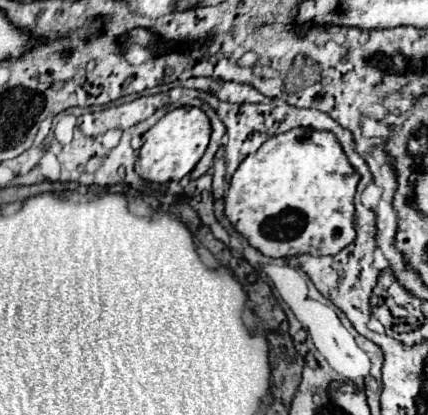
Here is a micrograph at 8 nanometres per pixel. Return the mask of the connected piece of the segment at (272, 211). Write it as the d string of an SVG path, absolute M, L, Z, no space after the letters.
M291 129L267 139L257 153L247 155L225 191L225 215L233 227L265 257L287 259L293 255L335 255L355 239L353 195L359 175L347 163L343 149L329 131Z

